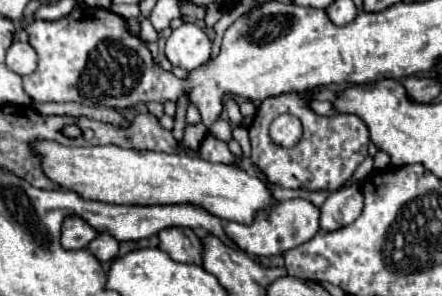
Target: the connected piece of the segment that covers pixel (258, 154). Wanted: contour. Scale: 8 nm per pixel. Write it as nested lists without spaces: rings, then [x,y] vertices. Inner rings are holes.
[[[290,92],[290,94],[266,98],[260,104],[260,108],[248,128],[250,142],[252,142],[250,162],[256,164],[266,174],[268,182],[272,182],[272,184],[278,184],[284,188],[310,186],[310,190],[334,192],[352,178],[356,168],[368,156],[370,132],[360,116],[332,116],[332,118],[318,116],[310,108],[310,100],[314,98],[314,94],[316,92],[304,92],[304,94]],[[280,114],[292,114],[302,120],[304,132],[302,132],[300,142],[292,150],[274,144],[270,138],[270,132],[268,132],[272,120],[278,118]]]

